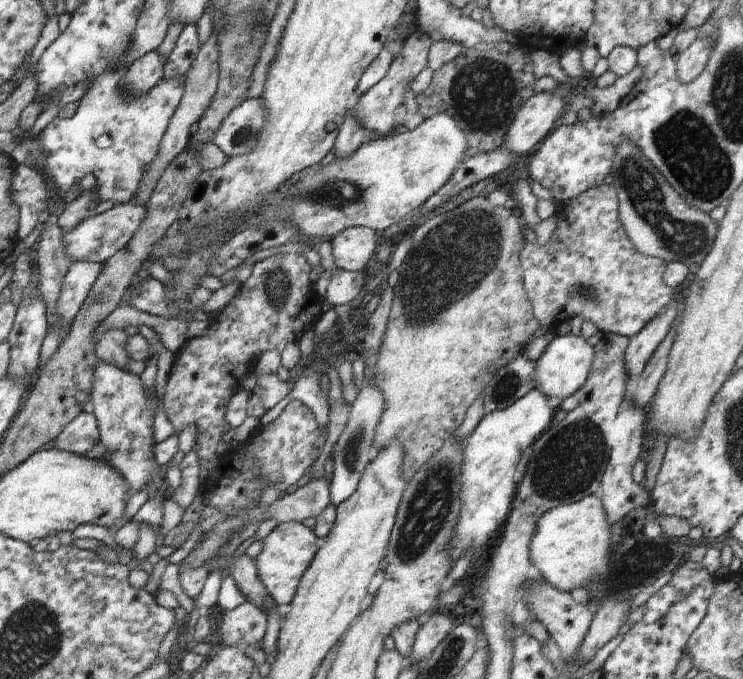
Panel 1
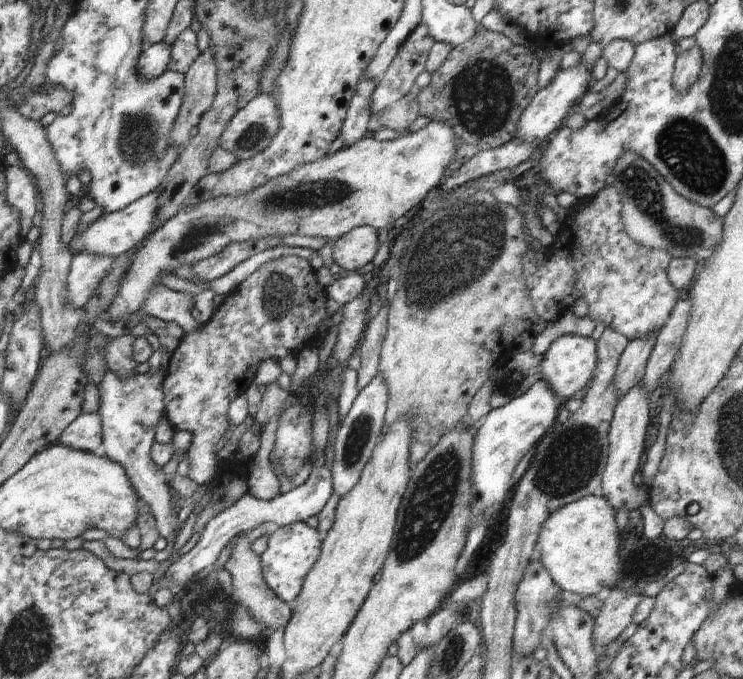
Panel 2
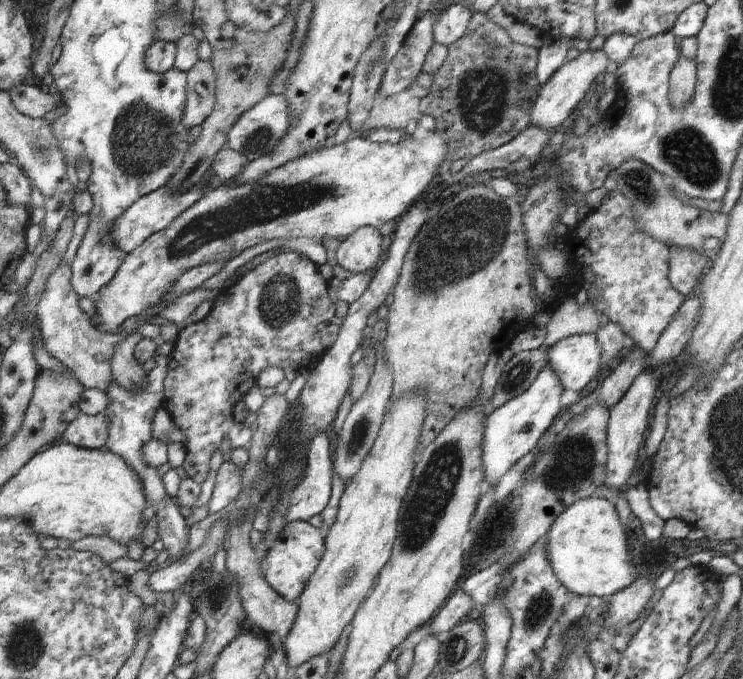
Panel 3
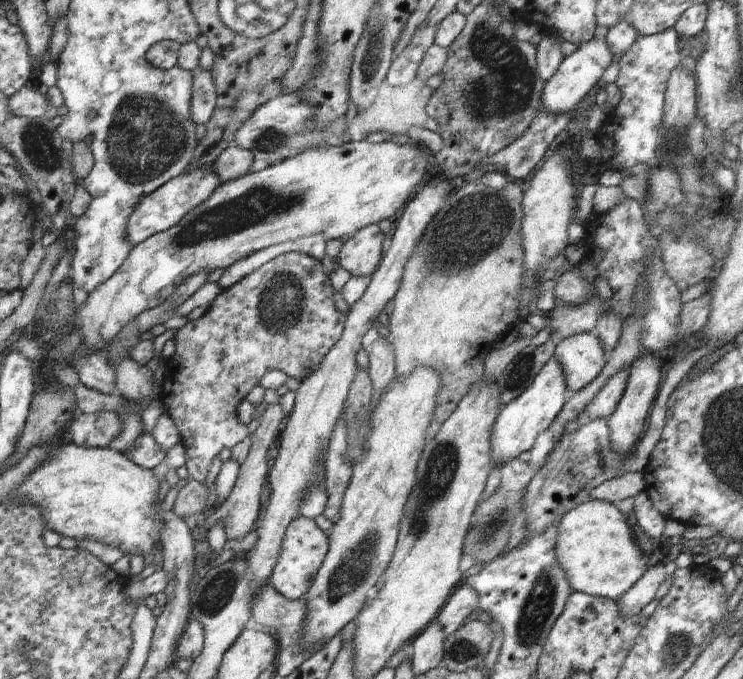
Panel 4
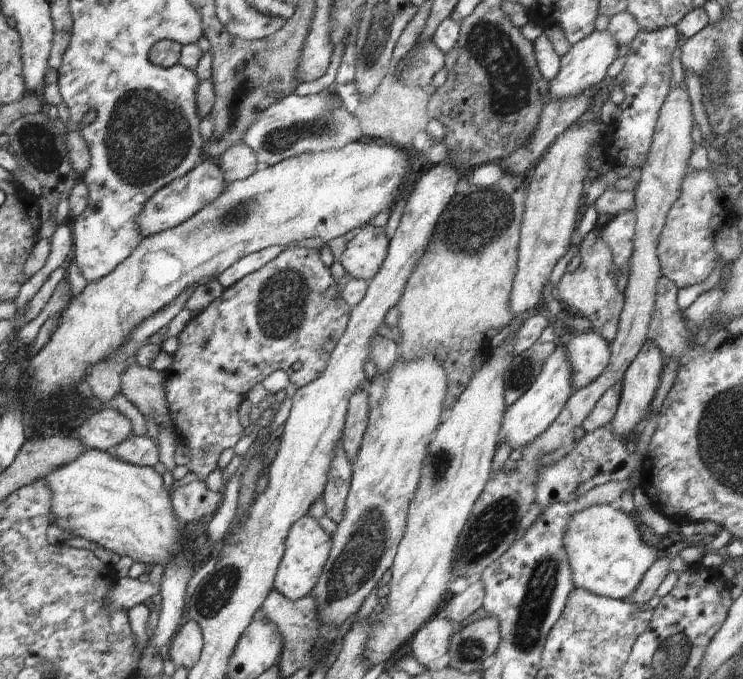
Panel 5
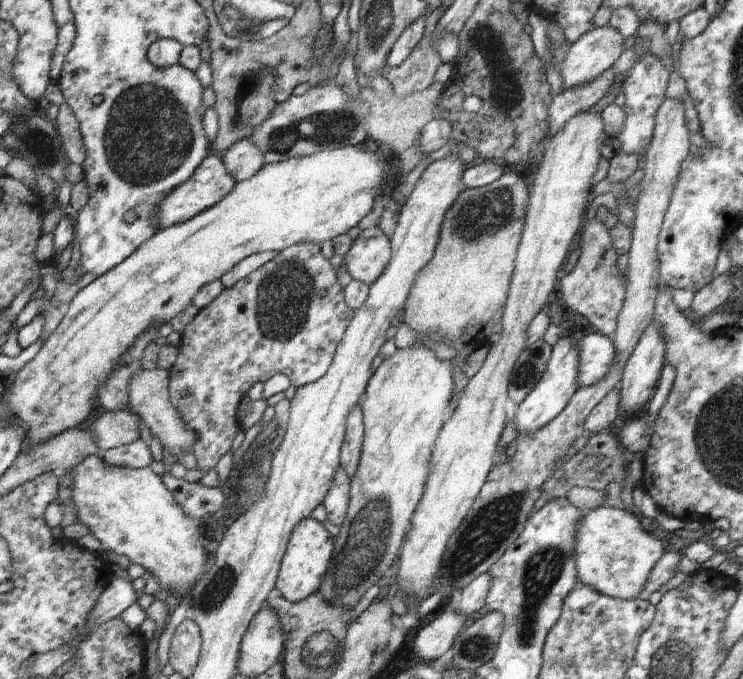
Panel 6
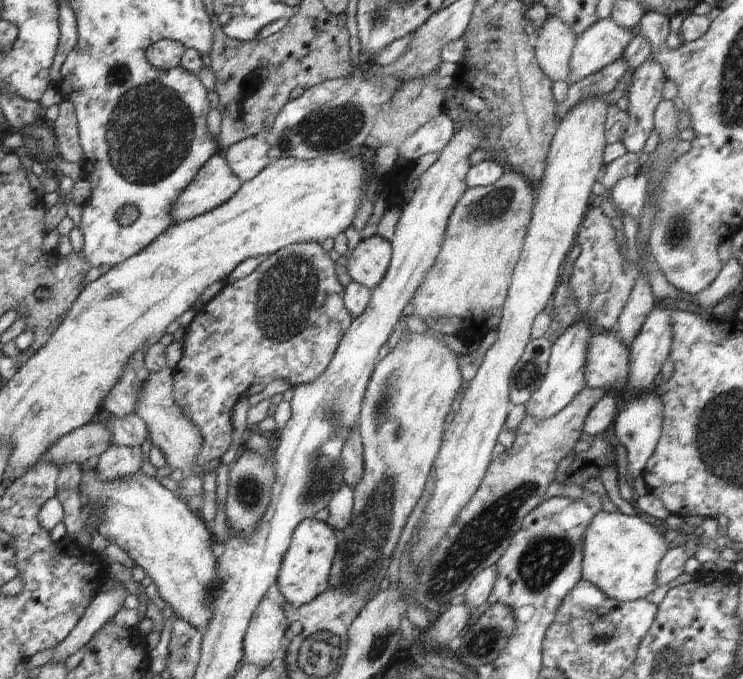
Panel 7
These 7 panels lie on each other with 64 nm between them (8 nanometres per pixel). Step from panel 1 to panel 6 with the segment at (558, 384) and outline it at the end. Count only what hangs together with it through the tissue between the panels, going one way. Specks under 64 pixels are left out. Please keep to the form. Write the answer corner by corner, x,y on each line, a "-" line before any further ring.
593,331
581,334
578,346
578,384
580,387
594,386
600,382
614,364
616,350
611,337

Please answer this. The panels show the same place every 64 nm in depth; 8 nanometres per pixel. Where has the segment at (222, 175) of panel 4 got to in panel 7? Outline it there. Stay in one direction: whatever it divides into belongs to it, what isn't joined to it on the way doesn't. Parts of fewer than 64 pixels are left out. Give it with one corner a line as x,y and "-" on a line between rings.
254,136
242,139
240,142
229,146
227,149
222,151
230,170
242,181
250,180
254,178
263,168
268,166
270,158
268,153
270,152
270,146
264,140
262,136

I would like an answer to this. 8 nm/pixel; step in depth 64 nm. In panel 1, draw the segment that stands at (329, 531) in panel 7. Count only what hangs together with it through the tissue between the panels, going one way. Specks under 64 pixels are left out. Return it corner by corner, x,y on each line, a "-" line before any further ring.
291,521
280,523
263,541
264,548
256,558
259,580
271,600
285,609
294,599
300,578
306,573
308,566
319,550
320,540
313,534
313,530
307,528
304,524

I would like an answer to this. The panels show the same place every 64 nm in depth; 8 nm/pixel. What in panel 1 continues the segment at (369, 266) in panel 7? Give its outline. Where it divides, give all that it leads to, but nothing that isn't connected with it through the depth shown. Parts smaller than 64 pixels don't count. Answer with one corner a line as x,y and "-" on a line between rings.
349,227
329,241
338,269
362,271
366,269
370,258
373,258
378,233
369,227

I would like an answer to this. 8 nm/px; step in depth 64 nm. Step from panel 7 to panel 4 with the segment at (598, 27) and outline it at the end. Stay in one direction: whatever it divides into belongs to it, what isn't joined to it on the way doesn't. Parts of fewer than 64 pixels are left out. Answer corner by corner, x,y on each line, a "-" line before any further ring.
592,38
590,42
578,45
578,48
571,55
562,60
562,64
556,70
556,74
547,80
542,91
542,104
540,110
546,114
566,114
576,108
594,86
601,84
602,76
606,68
612,64
614,54
610,52
606,40

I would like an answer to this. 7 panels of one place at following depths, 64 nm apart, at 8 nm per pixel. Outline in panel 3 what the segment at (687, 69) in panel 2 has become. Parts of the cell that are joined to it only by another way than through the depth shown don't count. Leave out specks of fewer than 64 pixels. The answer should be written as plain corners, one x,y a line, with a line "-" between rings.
677,56
669,77
669,98
674,107
685,107
697,82
697,60

